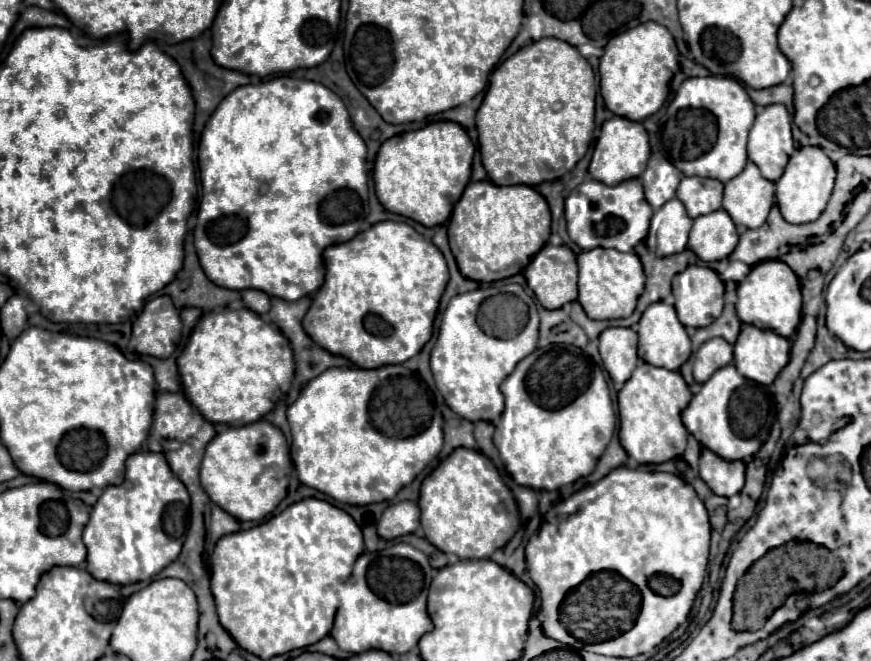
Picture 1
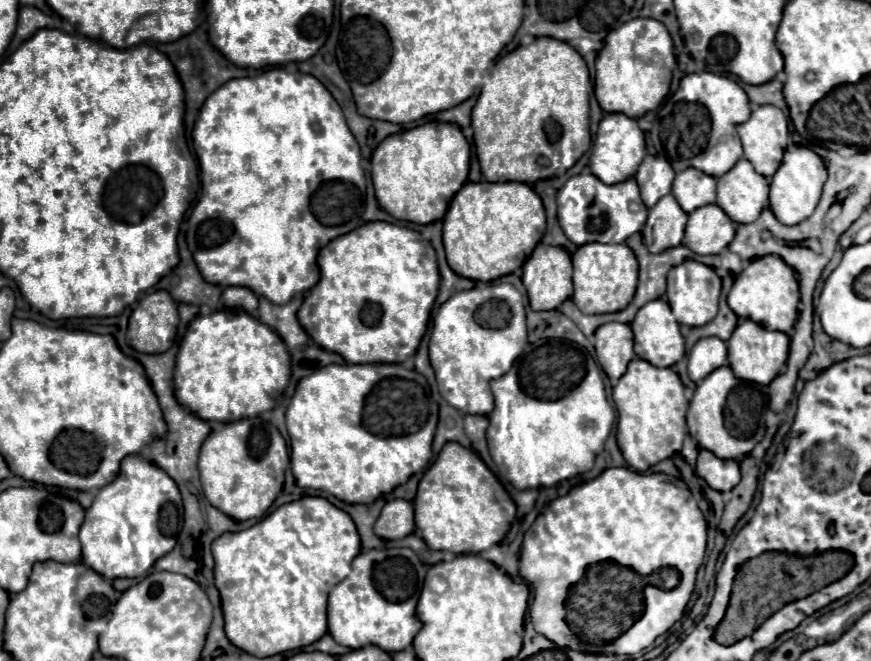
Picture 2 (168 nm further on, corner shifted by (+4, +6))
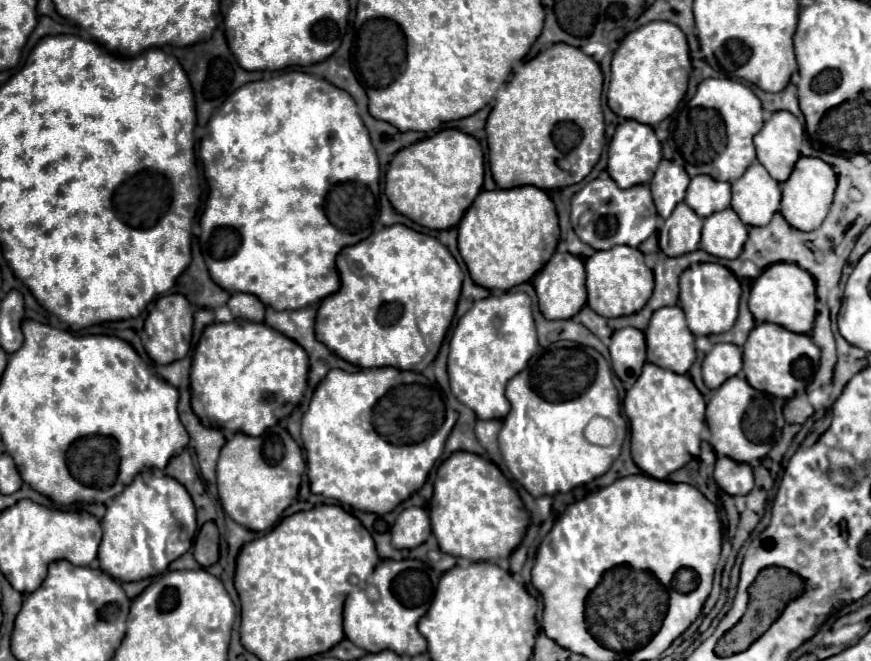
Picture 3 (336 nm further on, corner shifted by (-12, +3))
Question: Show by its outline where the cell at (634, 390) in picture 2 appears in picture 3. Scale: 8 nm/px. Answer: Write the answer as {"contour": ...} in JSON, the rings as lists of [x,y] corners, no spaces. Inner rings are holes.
{"contour":[[[646,362],[642,368],[640,378],[636,384],[626,392],[622,401],[623,411],[630,423],[630,450],[632,450],[632,460],[636,466],[650,478],[656,480],[666,480],[668,474],[676,472],[684,464],[695,460],[700,455],[700,445],[702,442],[701,433],[705,427],[706,402],[698,388],[692,384],[692,378],[688,374],[674,374],[668,372],[656,364]]]}

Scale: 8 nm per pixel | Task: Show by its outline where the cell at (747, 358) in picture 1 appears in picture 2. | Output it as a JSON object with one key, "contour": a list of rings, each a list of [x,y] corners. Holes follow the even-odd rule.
{"contour":[[[740,319],[738,327],[728,339],[728,365],[732,367],[736,377],[744,381],[768,385],[776,375],[784,371],[784,365],[788,359],[788,345],[790,345],[790,337],[786,333],[768,331],[762,325],[756,325],[754,321]]]}

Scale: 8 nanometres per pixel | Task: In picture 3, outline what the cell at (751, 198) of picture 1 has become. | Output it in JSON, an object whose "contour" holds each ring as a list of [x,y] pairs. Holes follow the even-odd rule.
{"contour":[[[754,162],[742,178],[732,182],[732,210],[740,216],[740,220],[748,226],[764,226],[772,220],[774,212],[780,208],[780,184],[770,178],[766,168],[760,162]]]}

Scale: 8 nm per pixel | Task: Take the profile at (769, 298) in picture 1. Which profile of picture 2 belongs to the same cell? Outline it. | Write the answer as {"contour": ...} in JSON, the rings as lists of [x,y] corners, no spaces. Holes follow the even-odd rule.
{"contour":[[[776,255],[752,259],[748,267],[736,277],[728,293],[728,305],[738,317],[752,319],[764,329],[782,331],[788,335],[794,331],[794,321],[798,317],[798,301],[800,293],[794,269],[788,267],[784,261],[780,261],[780,257]]]}

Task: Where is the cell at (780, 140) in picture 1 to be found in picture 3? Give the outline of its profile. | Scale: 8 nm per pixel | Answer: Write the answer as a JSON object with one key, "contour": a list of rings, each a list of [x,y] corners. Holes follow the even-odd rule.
{"contour":[[[774,112],[754,136],[758,162],[776,182],[784,182],[800,158],[800,144],[805,139],[804,124],[794,114]]]}

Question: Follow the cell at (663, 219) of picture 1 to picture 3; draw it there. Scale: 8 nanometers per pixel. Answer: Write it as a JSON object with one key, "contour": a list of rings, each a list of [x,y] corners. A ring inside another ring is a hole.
{"contour":[[[680,202],[659,230],[660,250],[668,257],[694,252],[700,244],[700,230],[702,218],[696,216],[690,206]]]}

